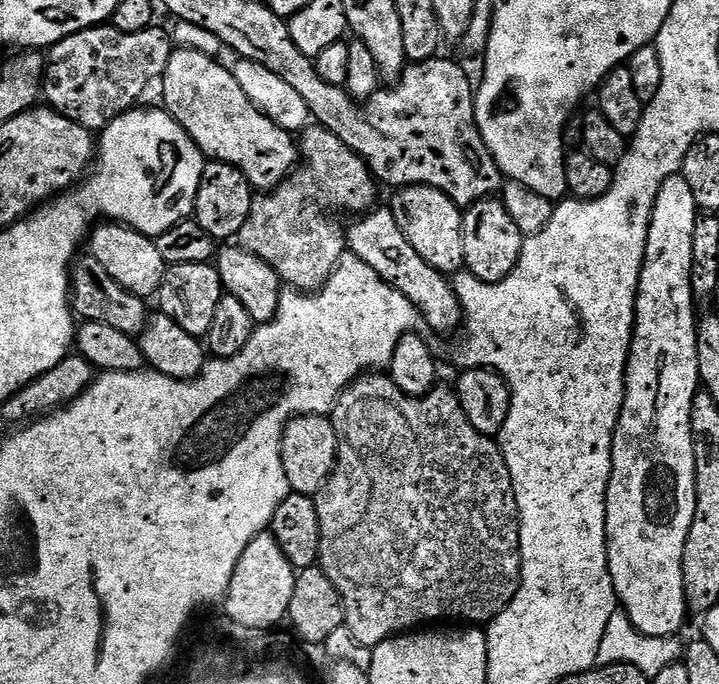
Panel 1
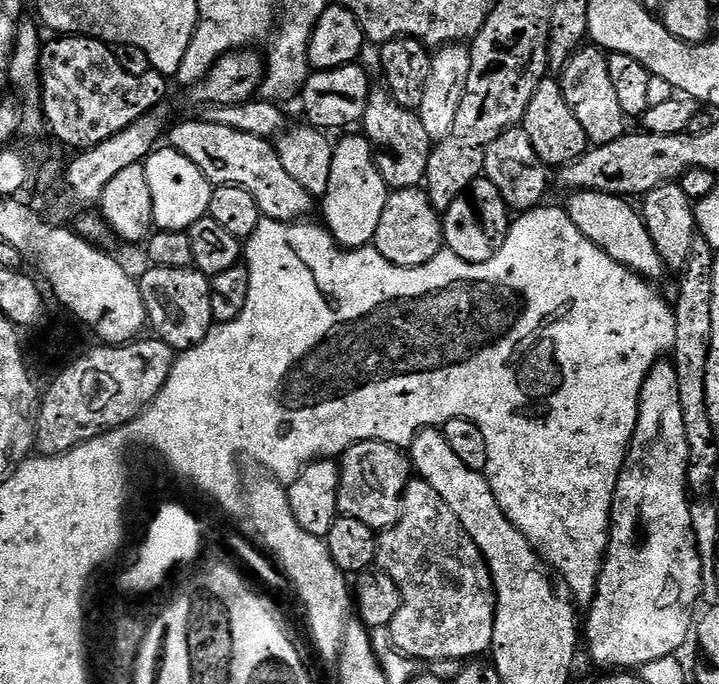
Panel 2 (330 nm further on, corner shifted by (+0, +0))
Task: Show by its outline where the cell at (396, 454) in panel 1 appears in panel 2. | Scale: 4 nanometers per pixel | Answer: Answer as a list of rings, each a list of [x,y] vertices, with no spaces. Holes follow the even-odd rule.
[[[413,478],[408,481],[408,489],[404,492],[404,505],[400,511],[400,521],[379,533],[376,545],[376,564],[386,574],[390,574],[390,578],[394,578],[394,582],[398,582],[398,590],[402,594],[402,606],[398,610],[398,614],[394,614],[394,622],[388,625],[392,644],[402,655],[417,662],[423,662],[423,660],[435,662],[444,659],[468,662],[473,658],[483,657],[480,655],[483,652],[485,655],[491,649],[494,638],[494,618],[496,617],[496,591],[494,590],[492,575],[478,550],[478,546],[474,546],[474,538],[470,538],[470,534],[466,534],[462,522],[458,522],[458,518],[454,518],[454,510],[450,510],[450,506],[446,506],[446,502],[442,502],[438,490],[434,490],[434,486],[430,486],[425,480]]]

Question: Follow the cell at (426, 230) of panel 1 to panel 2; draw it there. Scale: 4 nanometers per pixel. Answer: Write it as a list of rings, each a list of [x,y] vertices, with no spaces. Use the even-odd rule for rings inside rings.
[[[423,187],[389,191],[386,210],[382,210],[382,218],[378,222],[374,246],[391,264],[407,268],[430,262],[445,247],[441,213],[430,202]]]

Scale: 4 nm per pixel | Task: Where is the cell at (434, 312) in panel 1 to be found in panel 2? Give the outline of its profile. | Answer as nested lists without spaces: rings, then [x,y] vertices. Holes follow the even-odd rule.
[[[203,118],[184,120],[171,128],[172,125],[166,132],[171,148],[178,150],[178,154],[186,154],[186,158],[190,158],[190,162],[194,162],[213,185],[229,184],[254,194],[261,217],[285,222],[300,222],[307,217],[304,215],[311,210],[314,197],[282,170],[282,158],[278,158],[276,145],[271,139],[242,134],[242,130],[230,130],[230,126],[218,126]]]

